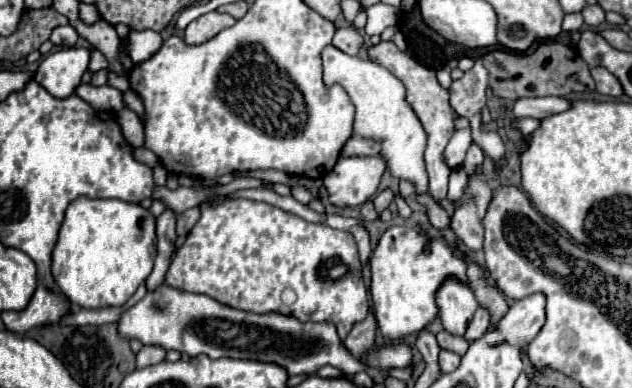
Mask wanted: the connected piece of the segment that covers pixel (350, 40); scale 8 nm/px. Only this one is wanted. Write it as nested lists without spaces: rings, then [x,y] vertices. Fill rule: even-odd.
[[[350,26],[350,28],[340,28],[336,34],[334,34],[334,40],[332,44],[336,48],[340,48],[342,52],[350,54],[350,56],[356,56],[358,50],[362,48],[362,36]]]

